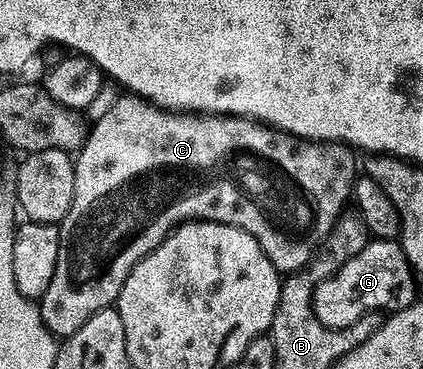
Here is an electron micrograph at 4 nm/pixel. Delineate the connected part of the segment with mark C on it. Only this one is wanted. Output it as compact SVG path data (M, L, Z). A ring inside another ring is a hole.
M136 96L124 97L119 99L118 102L111 103L109 110L103 111L98 116L97 123L94 126L92 123L88 127L85 141L82 142L81 149L76 151L75 154L73 164L75 168L75 196L71 200L71 208L67 212L67 216L59 223L59 229L61 231L62 247L69 248L69 246L74 245L73 250L77 254L69 255L69 252L62 252L55 264L54 283L51 287L52 292L45 294L39 299L42 320L49 327L49 331L61 340L75 333L96 310L112 307L116 303L119 292L123 288L123 284L127 280L127 276L134 264L145 254L151 253L169 235L170 230L174 226L179 226L183 222L204 220L206 222L222 222L228 226L237 226L243 232L255 236L259 248L263 248L267 260L271 260L271 264L278 272L296 272L306 269L309 261L313 259L313 255L318 253L319 247L328 239L338 218L342 217L344 210L341 209L344 208L345 201L347 203L350 201L353 184L359 174L359 162L353 159L355 157L354 151L340 142L310 142L297 137L296 134L287 134L284 130L254 122L251 118L238 118L224 114L170 112ZM109 218L121 218L118 220L113 234L109 231ZM64 290L69 293L66 298L61 295ZM64 302L70 306L69 314L65 314L64 308L61 307Z

